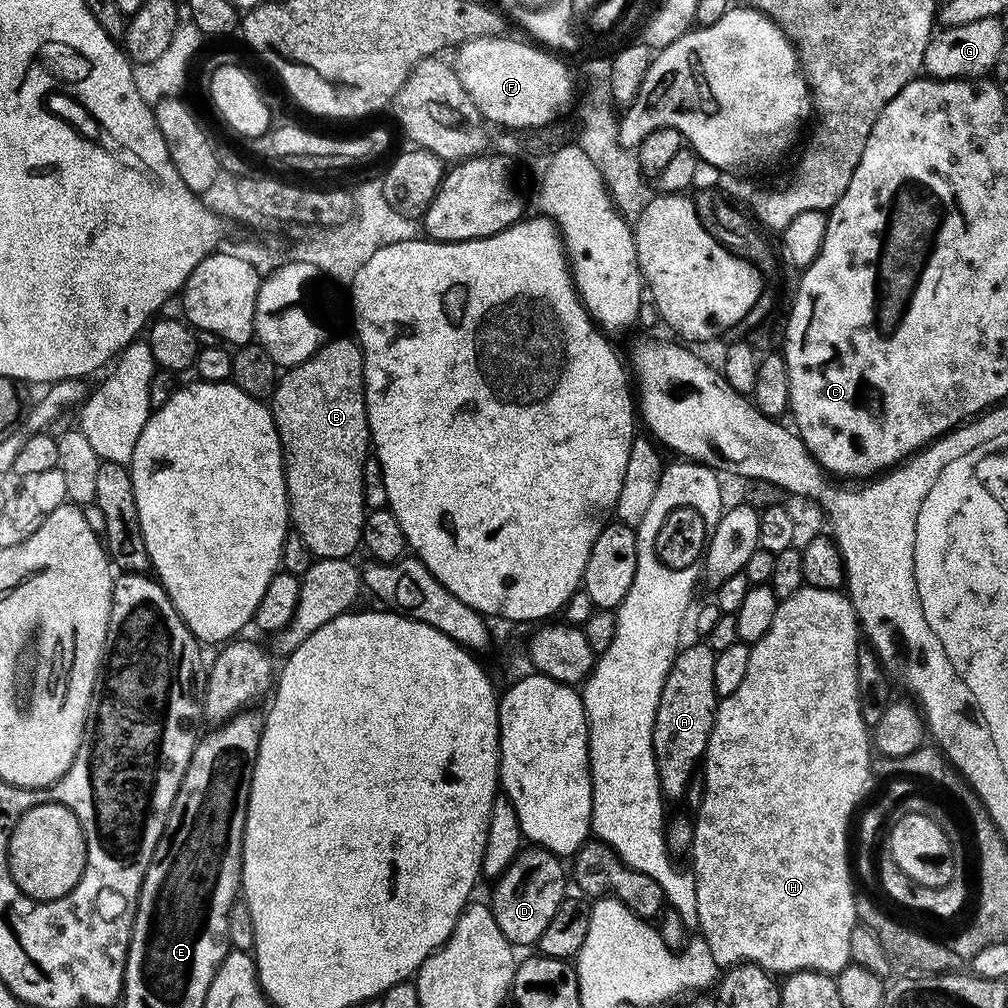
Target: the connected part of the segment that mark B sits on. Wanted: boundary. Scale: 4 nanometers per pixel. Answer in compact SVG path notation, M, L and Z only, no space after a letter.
M351 335L330 338L310 358L303 360L301 364L291 365L288 372L276 381L276 389L270 398L270 411L280 439L280 449L284 452L284 481L288 491L288 518L291 527L306 542L306 546L312 551L313 557L322 560L347 560L353 554L355 548L361 547L360 535L364 529L364 517L366 509L364 506L364 491L362 490L362 474L364 464L370 458L370 437L368 434L368 411L366 410L366 398L364 397L364 355L359 343Z

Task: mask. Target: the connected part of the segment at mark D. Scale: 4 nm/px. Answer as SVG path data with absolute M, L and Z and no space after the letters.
M524 846L514 862L510 862L508 869L495 877L490 907L498 922L498 930L502 930L502 934L506 934L514 946L535 945L542 930L546 930L550 918L554 918L554 910L558 910L560 903L566 899L566 868L560 864L563 864L561 857L555 856L553 852L547 852L539 846Z

